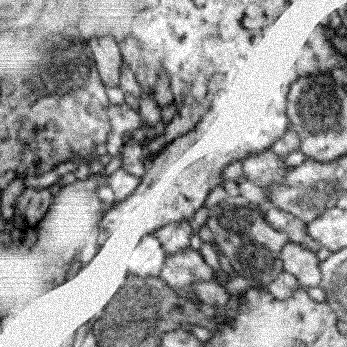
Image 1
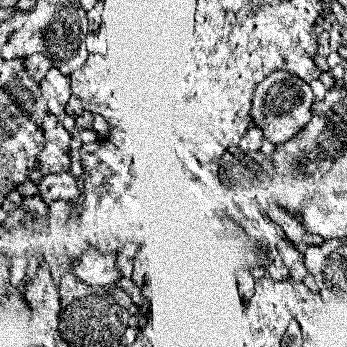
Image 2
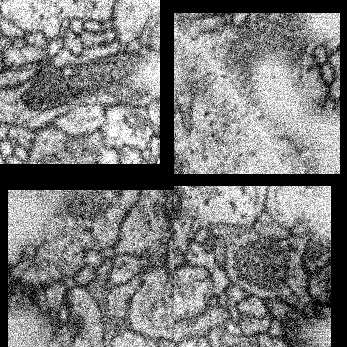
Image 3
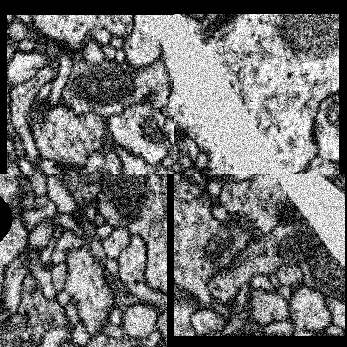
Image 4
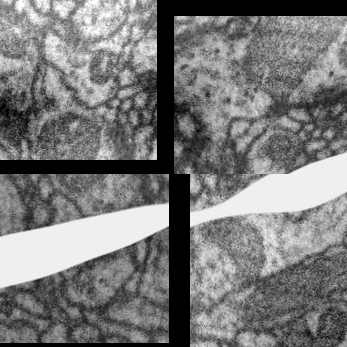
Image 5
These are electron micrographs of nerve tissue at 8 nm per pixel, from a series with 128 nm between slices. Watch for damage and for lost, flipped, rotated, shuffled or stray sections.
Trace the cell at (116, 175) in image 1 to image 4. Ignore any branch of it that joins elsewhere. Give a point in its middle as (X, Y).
(131, 262)

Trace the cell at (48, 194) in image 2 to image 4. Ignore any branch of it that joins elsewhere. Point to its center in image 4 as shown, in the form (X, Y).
(118, 241)

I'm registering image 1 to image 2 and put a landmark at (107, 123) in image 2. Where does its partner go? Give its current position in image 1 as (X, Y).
(156, 100)

